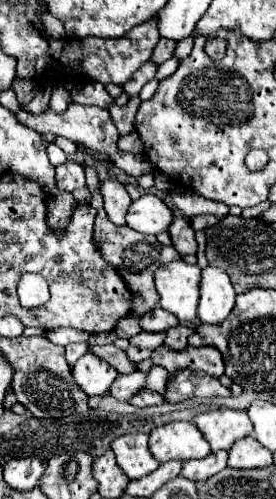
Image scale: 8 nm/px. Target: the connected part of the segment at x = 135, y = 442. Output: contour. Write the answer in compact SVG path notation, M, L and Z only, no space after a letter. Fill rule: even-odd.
M127 433L111 443L117 465L127 473L129 479L141 479L159 467L159 461L147 447L147 439L149 435L145 433Z

